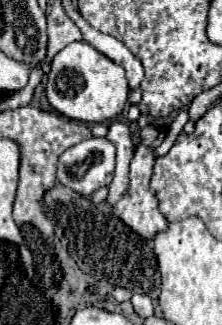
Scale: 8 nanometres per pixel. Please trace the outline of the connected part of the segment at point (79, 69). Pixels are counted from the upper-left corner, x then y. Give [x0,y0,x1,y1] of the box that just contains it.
[45,42,129,124]

